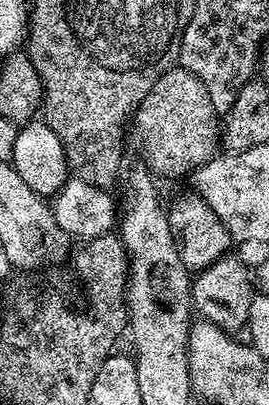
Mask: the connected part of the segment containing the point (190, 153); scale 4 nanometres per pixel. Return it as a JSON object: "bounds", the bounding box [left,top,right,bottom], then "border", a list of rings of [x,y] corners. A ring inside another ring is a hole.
{"bounds":[132,66,220,177],"border":[[[175,66],[158,79],[156,86],[138,104],[138,111],[132,117],[133,127],[138,127],[138,140],[142,143],[142,156],[145,167],[155,177],[186,176],[189,177],[201,164],[213,160],[220,148],[220,116],[214,111],[212,98],[204,90],[204,82],[196,78],[187,68]]]}

